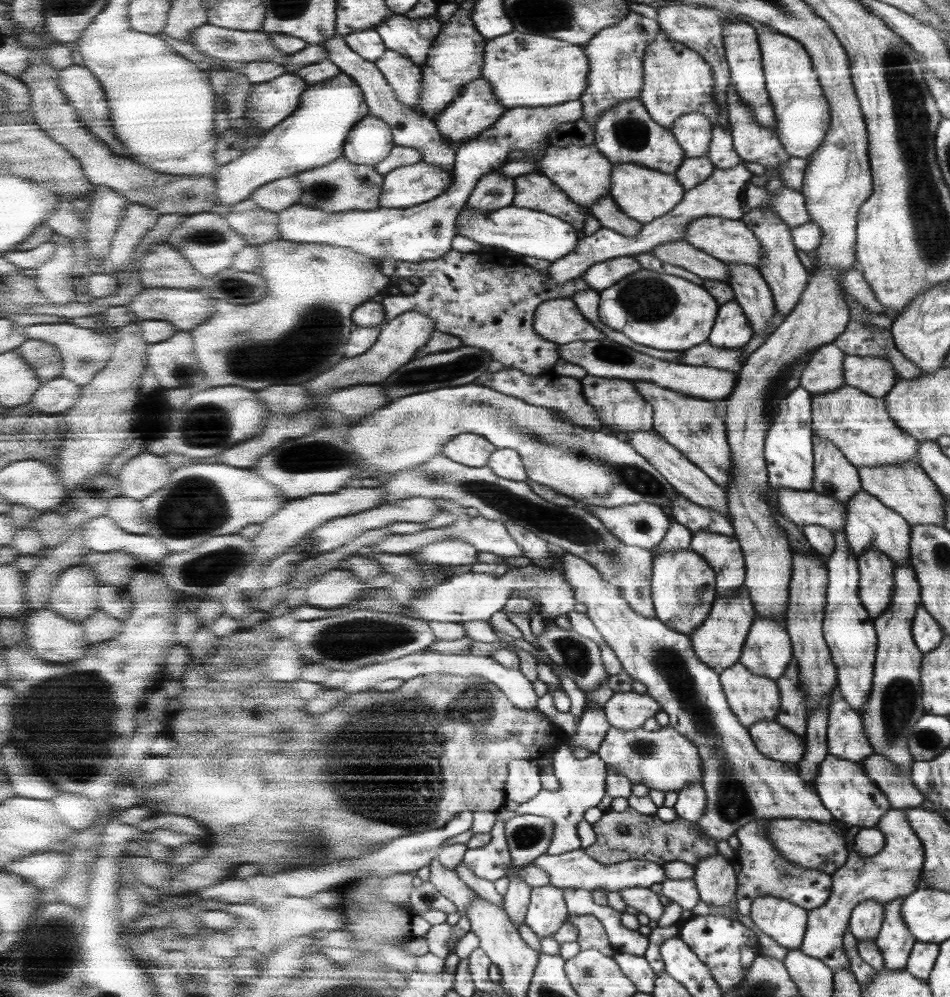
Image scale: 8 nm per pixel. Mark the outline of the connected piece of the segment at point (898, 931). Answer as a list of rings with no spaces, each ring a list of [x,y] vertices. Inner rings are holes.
[[[898,897],[884,904],[886,916],[875,940],[889,971],[904,970],[917,941],[901,915],[905,899]]]

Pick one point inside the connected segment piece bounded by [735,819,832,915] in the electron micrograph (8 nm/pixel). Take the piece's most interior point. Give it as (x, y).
(764, 872)

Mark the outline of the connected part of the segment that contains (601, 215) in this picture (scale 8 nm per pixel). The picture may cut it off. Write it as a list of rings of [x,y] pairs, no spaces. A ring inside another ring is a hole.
[[[610,194],[593,202],[588,209],[591,215],[599,220],[602,227],[615,230],[628,237],[635,237],[643,229],[643,223],[624,214]]]

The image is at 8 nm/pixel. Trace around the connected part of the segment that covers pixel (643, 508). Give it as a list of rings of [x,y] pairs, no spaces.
[[[648,502],[614,508],[586,506],[586,510],[592,510],[592,514],[596,514],[604,526],[626,546],[638,546],[642,549],[656,548],[672,523],[663,507]]]

